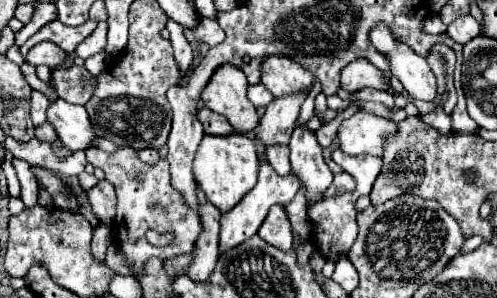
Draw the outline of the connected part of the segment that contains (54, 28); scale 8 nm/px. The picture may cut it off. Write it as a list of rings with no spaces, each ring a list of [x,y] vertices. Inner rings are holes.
[[[88,19],[86,23],[82,23],[82,25],[78,25],[78,27],[70,27],[70,25],[64,25],[64,23],[60,23],[60,21],[52,21],[52,23],[48,23],[48,25],[44,25],[38,33],[34,33],[34,35],[20,47],[20,52],[25,58],[28,51],[32,49],[34,45],[38,45],[38,43],[42,43],[42,41],[50,41],[50,43],[58,45],[65,53],[74,53],[76,45],[78,45],[80,41],[84,41],[88,35],[92,35],[92,31],[96,29],[96,25],[98,25],[98,23],[96,23],[96,21],[90,21],[90,19]]]

